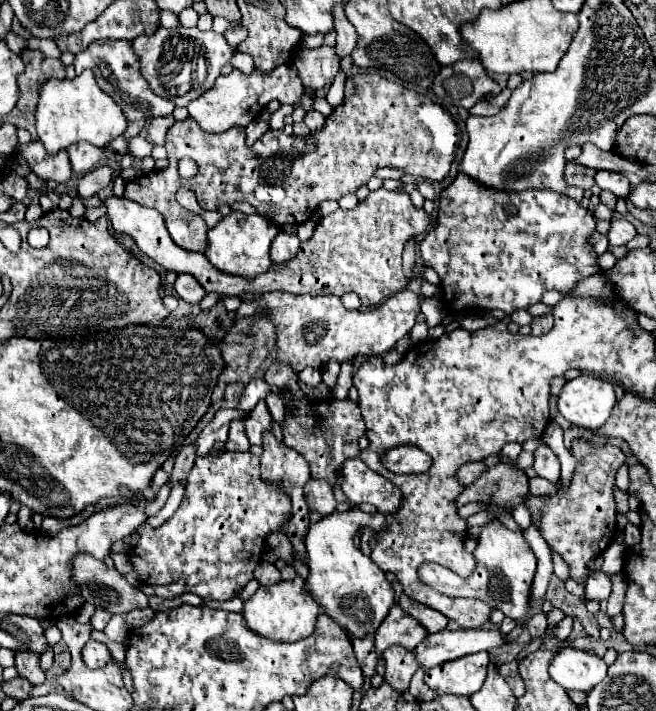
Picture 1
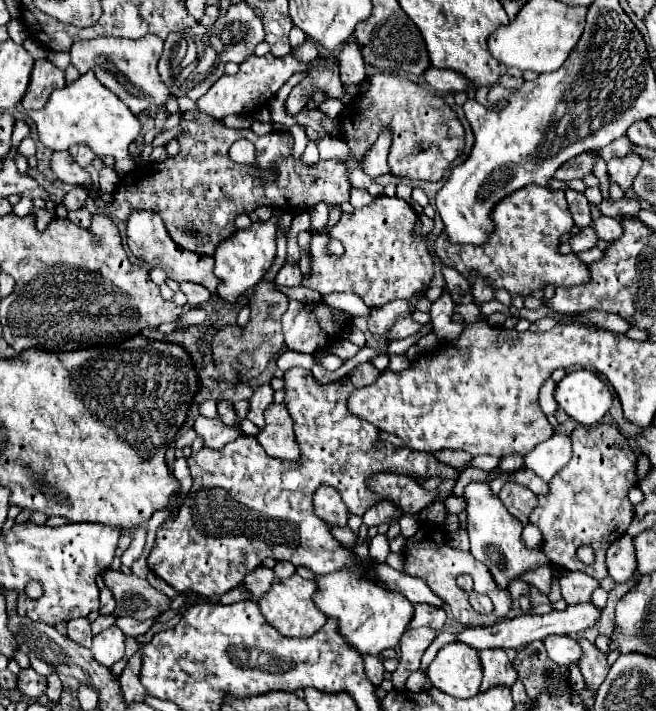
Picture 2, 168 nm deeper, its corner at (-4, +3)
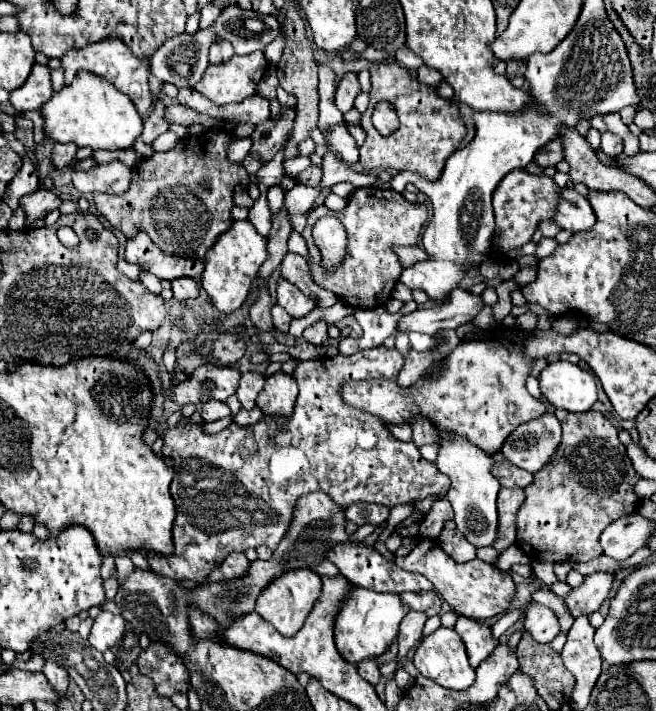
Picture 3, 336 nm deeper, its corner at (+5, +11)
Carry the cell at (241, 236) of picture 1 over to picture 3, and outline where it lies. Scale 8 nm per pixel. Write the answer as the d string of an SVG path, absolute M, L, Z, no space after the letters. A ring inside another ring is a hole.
M235 220L229 232L223 232L217 238L217 244L209 248L209 252L205 254L205 272L201 276L201 286L205 288L219 312L229 314L245 302L247 292L251 288L251 280L257 276L259 266L267 258L265 244L267 238L263 238L249 220Z

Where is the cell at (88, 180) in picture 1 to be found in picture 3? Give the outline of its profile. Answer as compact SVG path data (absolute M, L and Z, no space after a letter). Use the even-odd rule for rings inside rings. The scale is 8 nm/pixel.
M37 190L33 194L23 196L19 204L27 214L27 226L29 226L35 218L45 218L51 210L57 210L63 204L63 200L51 190Z

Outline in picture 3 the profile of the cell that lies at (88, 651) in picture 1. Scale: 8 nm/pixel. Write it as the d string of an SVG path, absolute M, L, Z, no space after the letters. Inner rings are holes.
M101 612L97 618L95 618L95 624L91 628L91 634L89 634L89 644L99 650L99 652L105 652L109 648L115 648L121 640L125 632L125 620L123 616L115 616L111 612Z

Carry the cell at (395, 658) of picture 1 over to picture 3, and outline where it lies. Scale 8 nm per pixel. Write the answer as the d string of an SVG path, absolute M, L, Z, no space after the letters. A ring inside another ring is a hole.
M411 610L403 620L401 620L401 628L399 628L399 652L397 652L397 664L401 664L407 656L407 652L419 642L423 626L427 622L427 616L423 612L415 612Z

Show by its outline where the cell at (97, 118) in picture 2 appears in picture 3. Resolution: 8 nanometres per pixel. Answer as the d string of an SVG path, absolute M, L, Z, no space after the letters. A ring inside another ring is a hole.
M79 70L69 86L53 92L51 100L47 100L39 112L43 116L43 134L51 142L75 142L93 150L131 148L133 140L141 136L143 130L143 120L133 102L107 80L87 70Z

